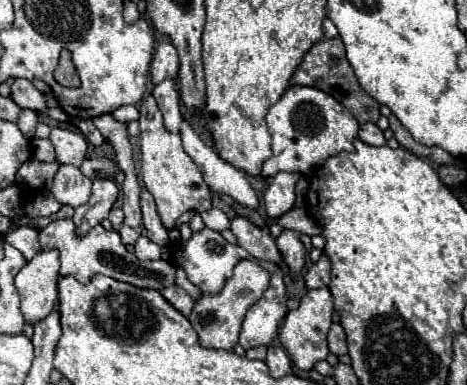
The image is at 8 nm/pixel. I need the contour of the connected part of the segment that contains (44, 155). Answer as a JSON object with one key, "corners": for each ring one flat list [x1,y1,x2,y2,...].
{"corners":[[34,138,32,146,34,146,34,156,38,160,42,160,42,162,54,162,54,150,52,150,54,146,52,146,52,142,48,138,46,140]]}

